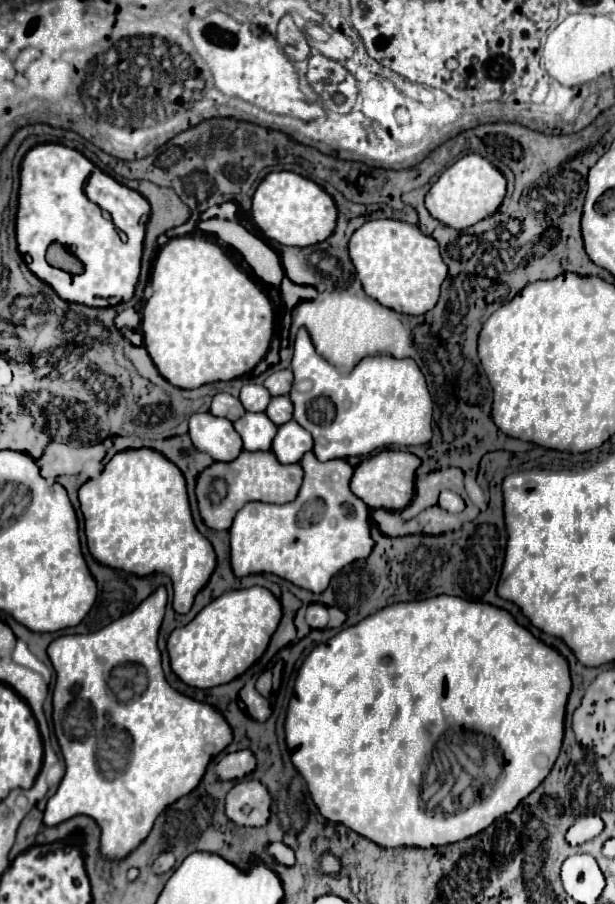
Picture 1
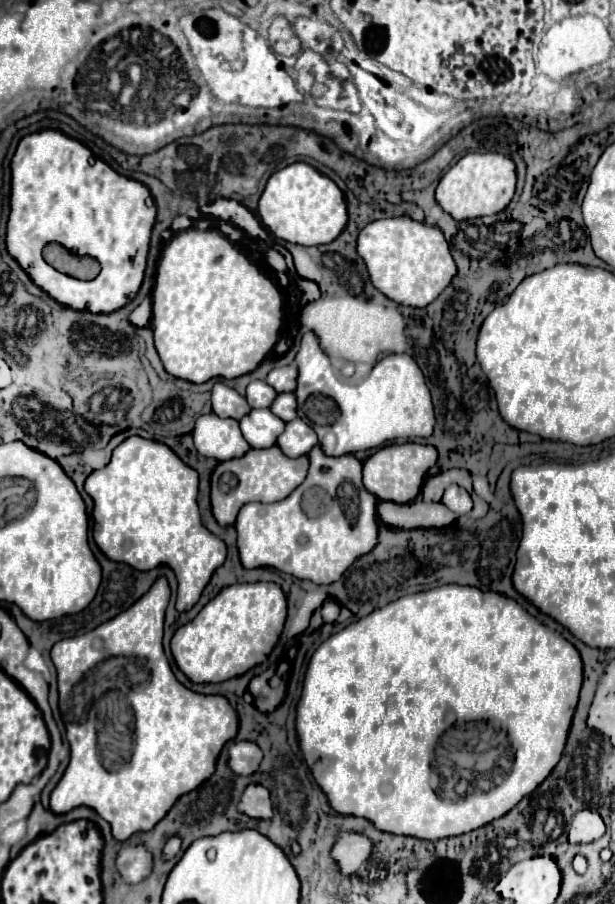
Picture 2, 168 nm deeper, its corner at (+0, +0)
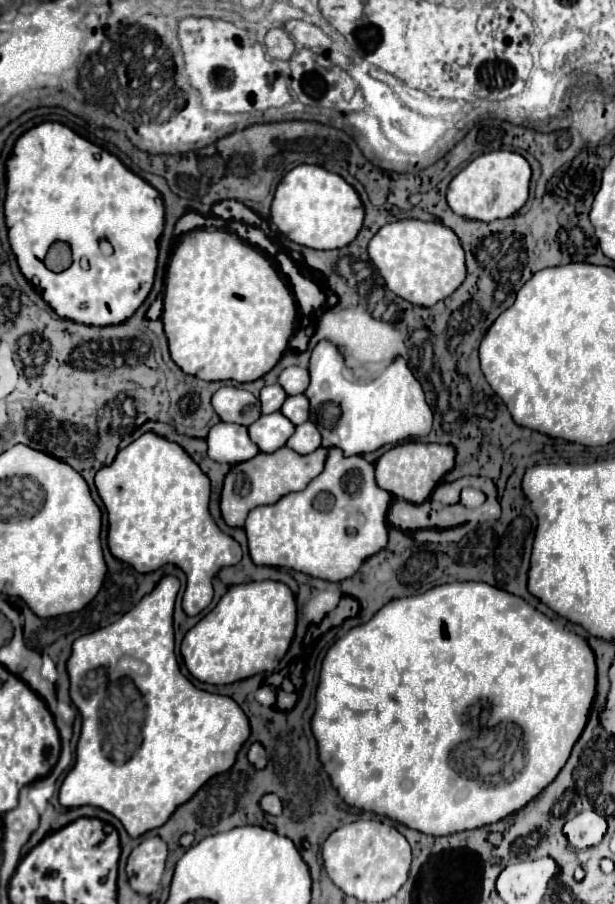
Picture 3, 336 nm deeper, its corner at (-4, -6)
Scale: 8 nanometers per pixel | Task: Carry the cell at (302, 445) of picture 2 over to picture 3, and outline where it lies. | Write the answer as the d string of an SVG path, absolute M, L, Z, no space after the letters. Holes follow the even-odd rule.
M306 421L306 423L296 427L294 435L288 439L286 445L290 449L294 449L296 453L302 453L302 455L312 453L314 449L320 447L320 433L318 433L318 429L310 421Z

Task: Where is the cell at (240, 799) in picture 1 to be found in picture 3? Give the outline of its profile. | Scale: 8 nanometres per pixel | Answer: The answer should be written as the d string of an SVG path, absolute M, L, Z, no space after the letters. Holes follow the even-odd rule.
M268 793L268 795L264 795L260 799L260 809L264 813L270 813L270 815L280 815L282 813L282 803L280 803L280 799L276 795Z

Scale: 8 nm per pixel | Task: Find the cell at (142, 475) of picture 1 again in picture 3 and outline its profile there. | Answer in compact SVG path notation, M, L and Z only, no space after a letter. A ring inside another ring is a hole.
M144 433L126 449L122 449L114 463L102 467L96 473L96 489L108 511L108 549L110 553L132 565L138 573L152 573L166 563L178 565L188 579L188 589L184 591L182 609L188 617L198 615L212 601L212 579L222 567L236 565L242 559L240 545L224 535L208 511L210 501L210 479L200 471L200 467L186 455L186 451L154 433Z

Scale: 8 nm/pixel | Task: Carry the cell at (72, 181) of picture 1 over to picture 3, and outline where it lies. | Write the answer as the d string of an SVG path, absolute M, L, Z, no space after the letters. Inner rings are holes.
M42 123L26 131L14 145L12 157L6 163L6 173L8 191L4 211L8 239L22 275L64 319L98 327L126 321L142 305L154 283L158 239L164 229L164 205L160 193L150 183L128 171L114 155L82 139L60 123ZM54 241L70 243L74 257L72 269L54 273L44 267L44 255ZM102 241L110 243L110 255L102 251ZM82 257L88 259L88 269L80 267Z

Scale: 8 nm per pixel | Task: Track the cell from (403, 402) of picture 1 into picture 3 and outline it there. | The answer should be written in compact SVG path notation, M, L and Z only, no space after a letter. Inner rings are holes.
M320 341L310 357L310 385L306 389L306 397L310 401L310 415L316 423L320 435L322 435L322 447L338 447L344 451L344 457L350 455L362 455L376 451L384 445L394 445L398 441L410 439L410 437L426 437L432 429L432 409L426 403L422 385L414 377L414 373L408 369L406 361L398 357L392 365L388 365L374 381L370 383L350 383L342 377L342 355L330 341Z

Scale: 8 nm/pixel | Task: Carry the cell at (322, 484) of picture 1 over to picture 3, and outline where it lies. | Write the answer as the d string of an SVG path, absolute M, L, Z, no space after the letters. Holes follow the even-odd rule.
M328 449L324 471L316 479L312 479L304 491L290 493L274 505L262 505L248 513L244 531L248 535L250 557L256 565L286 567L334 583L344 581L352 577L368 557L386 547L388 541L386 511L390 499L392 499L390 493L386 493L376 485L372 463L368 463L360 455L344 457L340 449Z

